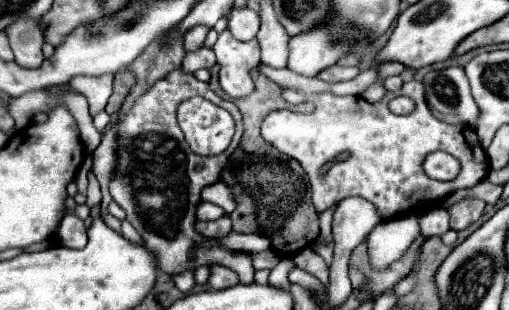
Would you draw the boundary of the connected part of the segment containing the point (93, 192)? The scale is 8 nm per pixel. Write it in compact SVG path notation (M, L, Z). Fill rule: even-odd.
M88 173L88 193L86 193L86 203L90 205L90 209L94 207L94 205L100 205L100 185L98 185L98 181L96 181L96 177L94 177L94 173Z

